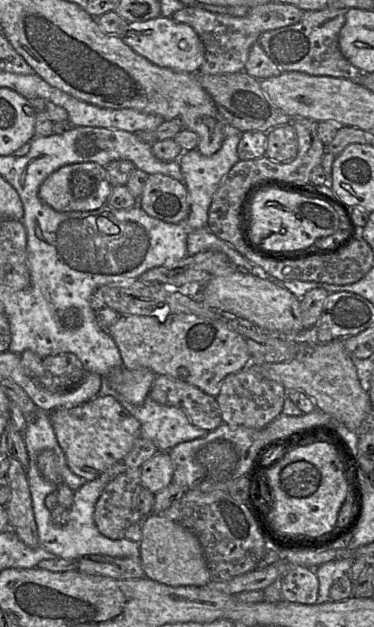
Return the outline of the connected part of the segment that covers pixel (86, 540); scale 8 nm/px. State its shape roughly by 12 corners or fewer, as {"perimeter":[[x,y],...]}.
{"perimeter":[[33,461],[26,472],[39,543],[57,558],[140,557],[140,543],[111,540],[94,522],[110,479],[75,490],[68,522],[57,527]]}

